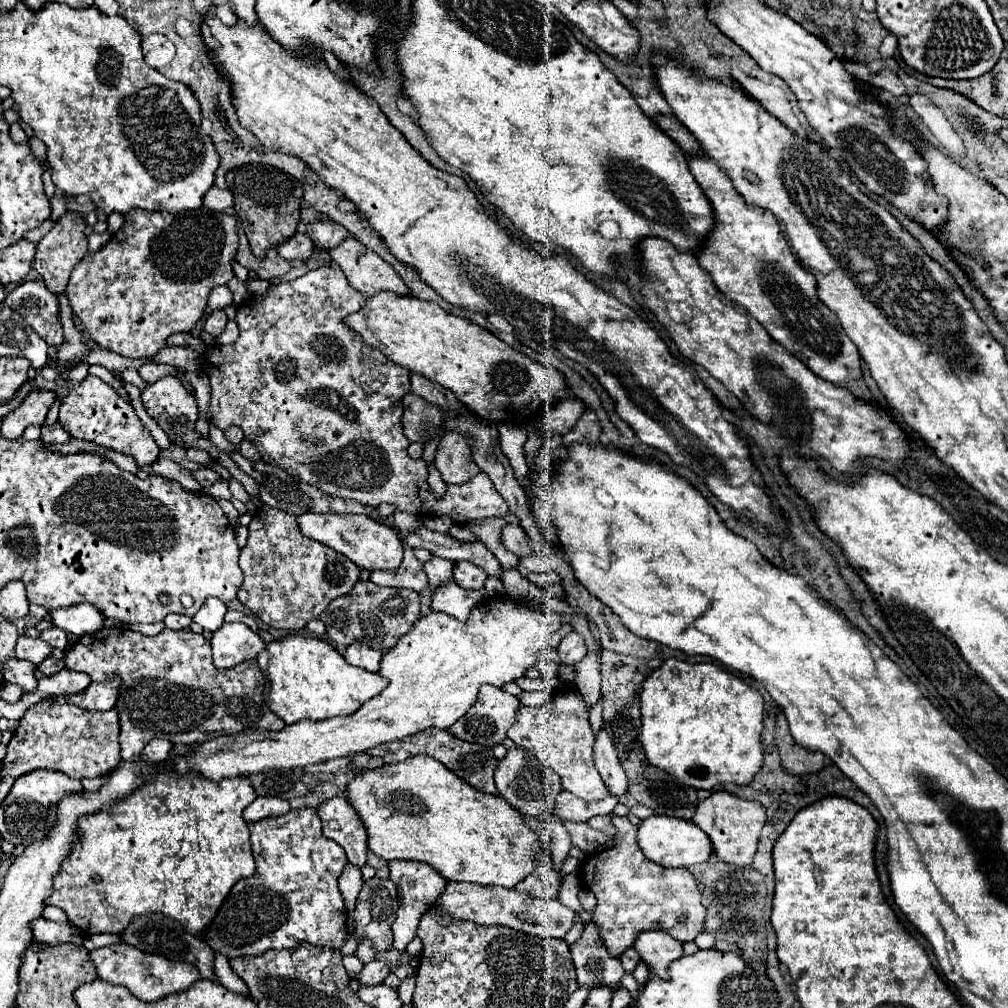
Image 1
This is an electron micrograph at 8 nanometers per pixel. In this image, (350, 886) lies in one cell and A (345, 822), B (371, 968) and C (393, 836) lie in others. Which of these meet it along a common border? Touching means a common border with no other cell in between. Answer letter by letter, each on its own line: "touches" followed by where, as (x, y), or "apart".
A: touches (354, 865)
B: apart
C: apart

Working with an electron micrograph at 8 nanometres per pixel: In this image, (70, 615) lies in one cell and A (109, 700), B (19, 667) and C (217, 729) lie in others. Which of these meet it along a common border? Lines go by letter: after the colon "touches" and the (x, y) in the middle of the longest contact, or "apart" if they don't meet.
A: apart
B: apart
C: touches (89, 633)

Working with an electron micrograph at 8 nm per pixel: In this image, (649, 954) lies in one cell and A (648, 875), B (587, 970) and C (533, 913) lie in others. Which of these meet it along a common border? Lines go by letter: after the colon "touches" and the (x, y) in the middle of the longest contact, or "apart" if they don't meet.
A: touches (660, 930)
B: apart
C: apart

